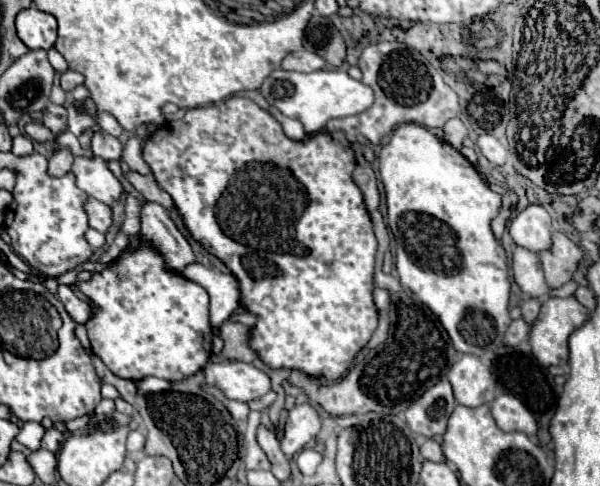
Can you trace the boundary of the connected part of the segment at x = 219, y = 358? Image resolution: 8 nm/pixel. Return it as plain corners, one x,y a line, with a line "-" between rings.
225,321
221,325
221,339
223,339
223,351
213,353
211,361
213,363
223,363
223,361
247,361
259,365
257,353
253,353
247,347
249,341
249,329
241,323

